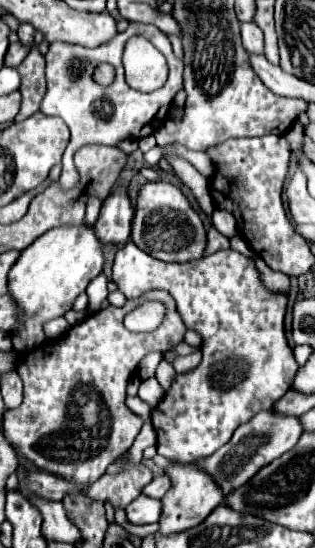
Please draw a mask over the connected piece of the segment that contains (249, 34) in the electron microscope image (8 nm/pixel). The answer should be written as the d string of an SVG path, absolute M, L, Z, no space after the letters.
M254 22L242 24L242 44L244 44L246 52L250 52L250 54L264 52L264 36L262 36L262 30Z

